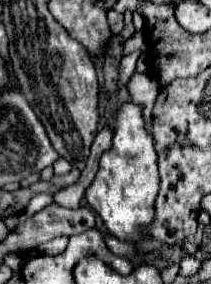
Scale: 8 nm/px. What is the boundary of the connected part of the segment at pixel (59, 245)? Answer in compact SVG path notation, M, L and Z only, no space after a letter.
M59 236L59 238L51 240L51 242L47 242L47 254L51 254L51 256L61 254L61 252L65 250L67 242L69 242L69 238L67 238L67 236Z

